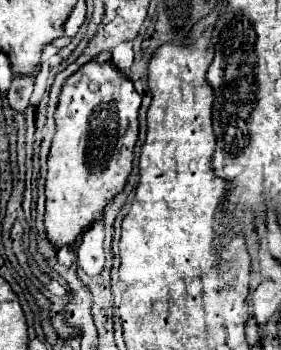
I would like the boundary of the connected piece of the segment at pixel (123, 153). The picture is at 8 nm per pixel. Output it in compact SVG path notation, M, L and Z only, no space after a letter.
M92 59L84 63L76 73L72 73L60 89L60 101L54 113L56 133L52 139L48 155L48 175L46 175L46 235L54 247L72 243L88 225L92 225L110 199L124 187L134 159L134 145L138 141L138 109L140 95L134 89L130 77L114 67L112 61L100 63Z

